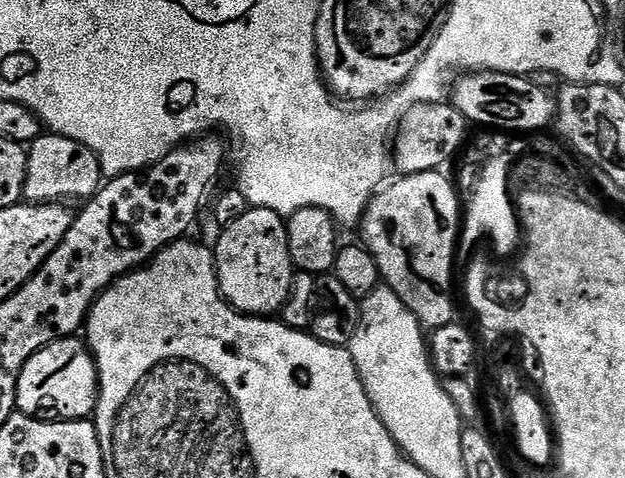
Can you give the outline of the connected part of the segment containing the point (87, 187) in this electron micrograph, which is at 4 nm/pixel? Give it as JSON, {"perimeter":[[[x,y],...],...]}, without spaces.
{"perimeter":[[[42,134],[28,145],[29,161],[24,199],[30,204],[60,204],[81,200],[87,202],[103,187],[99,158],[87,146],[52,134]]]}

